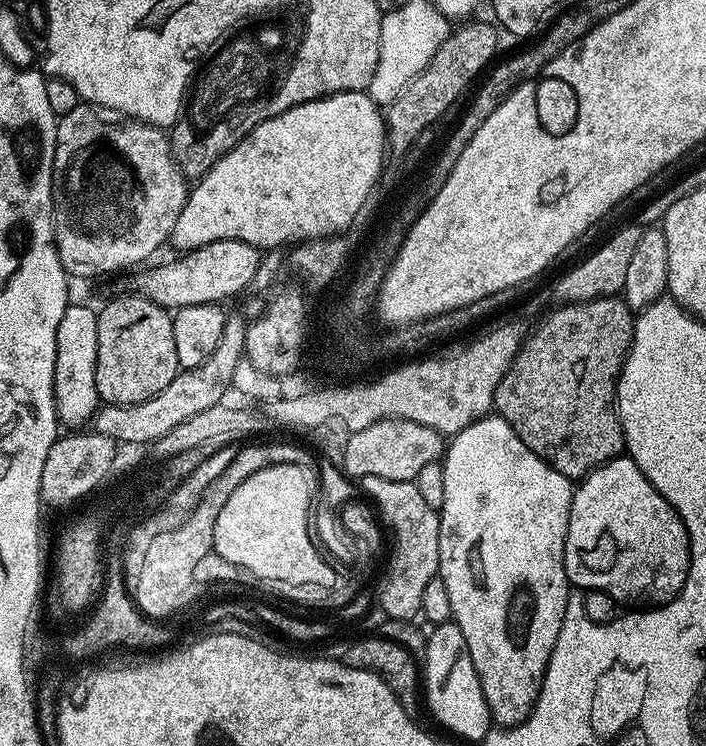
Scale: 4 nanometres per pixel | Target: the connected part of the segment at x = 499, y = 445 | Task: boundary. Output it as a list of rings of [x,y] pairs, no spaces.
[[[495,414],[483,416],[475,420],[466,430],[451,437],[442,456],[444,477],[446,478],[446,498],[444,505],[438,510],[440,514],[440,533],[438,534],[438,558],[440,559],[439,576],[446,582],[446,594],[450,594],[450,610],[452,620],[462,630],[462,638],[466,638],[466,650],[470,650],[470,662],[474,662],[474,670],[480,679],[482,694],[486,698],[486,706],[490,710],[493,721],[500,726],[520,724],[532,713],[538,694],[542,690],[544,675],[550,662],[550,654],[558,642],[558,634],[562,630],[562,618],[566,614],[570,585],[566,566],[564,565],[564,543],[568,533],[568,519],[574,491],[573,481],[567,480],[554,466],[547,464],[503,418]]]

